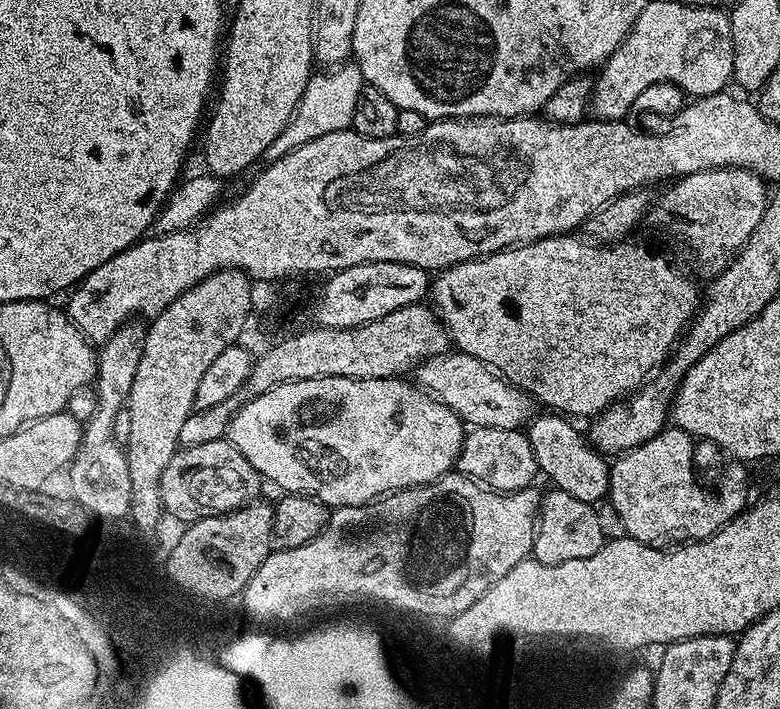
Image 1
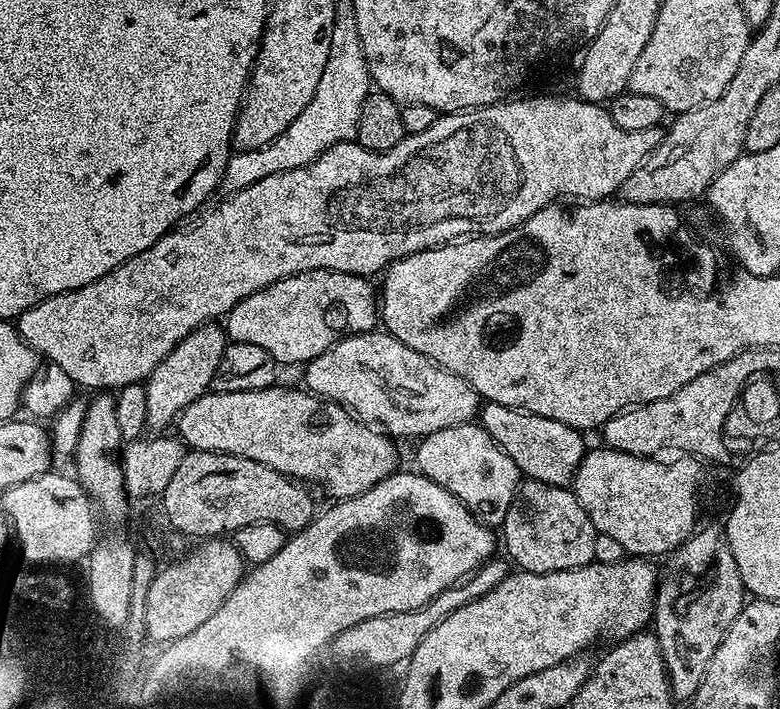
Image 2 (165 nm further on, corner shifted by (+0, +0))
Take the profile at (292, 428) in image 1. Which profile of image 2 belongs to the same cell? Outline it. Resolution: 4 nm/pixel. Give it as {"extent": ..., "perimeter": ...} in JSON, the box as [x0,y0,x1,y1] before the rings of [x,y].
{"extent":[179,387,397,500],"perimeter":[[[280,387],[245,392],[205,392],[180,412],[179,439],[189,449],[198,452],[228,452],[231,456],[245,456],[305,485],[321,484],[336,500],[346,500],[349,496],[362,494],[370,490],[370,486],[382,482],[397,471],[393,437],[354,418],[348,409],[332,400],[321,400],[319,396],[313,396],[311,392],[299,387]]]}

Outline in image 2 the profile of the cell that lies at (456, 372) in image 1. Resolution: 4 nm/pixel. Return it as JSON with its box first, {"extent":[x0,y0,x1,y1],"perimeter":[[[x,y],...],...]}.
{"extent":[303,330,482,438],"perimeter":[[[373,330],[357,336],[348,336],[345,340],[330,345],[326,351],[318,354],[318,358],[308,361],[303,372],[303,387],[313,396],[341,404],[353,417],[359,418],[369,426],[375,426],[393,438],[423,438],[455,424],[475,421],[482,407],[482,397],[472,389],[470,382],[438,366],[430,358],[426,358],[426,354],[410,350],[406,342],[398,342],[398,338],[394,338],[387,330]]]}

